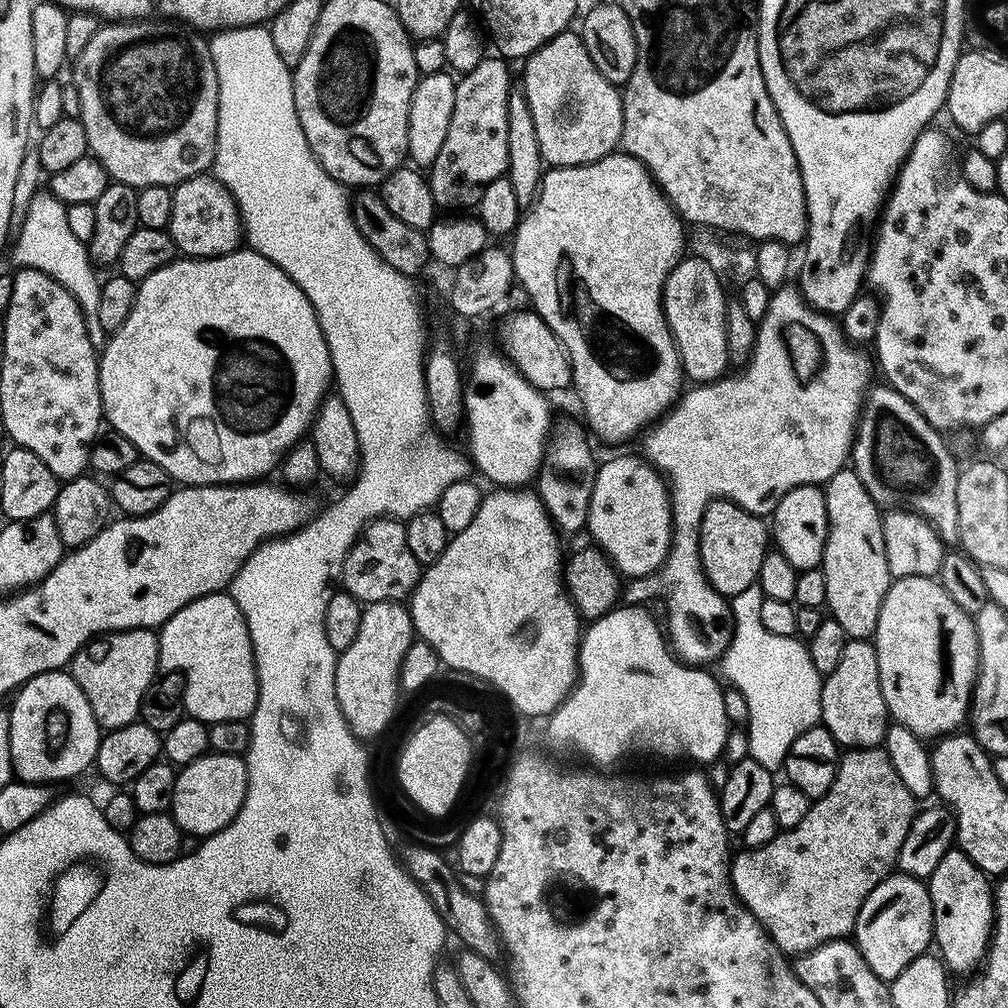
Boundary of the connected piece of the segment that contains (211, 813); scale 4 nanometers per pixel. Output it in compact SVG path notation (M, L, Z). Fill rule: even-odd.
M209 751L207 756L183 765L176 772L170 815L189 837L212 836L218 830L230 826L230 822L242 810L242 802L248 789L248 765L243 759L228 752Z

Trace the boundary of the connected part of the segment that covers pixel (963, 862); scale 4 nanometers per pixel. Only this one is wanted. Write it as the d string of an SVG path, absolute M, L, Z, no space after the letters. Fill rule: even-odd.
M953 850L938 862L926 881L932 903L932 930L938 955L949 969L972 968L988 955L994 923L994 888L990 878L965 852Z

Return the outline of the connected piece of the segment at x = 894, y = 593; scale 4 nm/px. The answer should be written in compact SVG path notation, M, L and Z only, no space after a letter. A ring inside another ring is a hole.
M911 576L893 579L886 590L882 610L878 610L878 626L874 637L878 654L878 678L882 682L882 698L886 698L889 717L895 723L914 730L925 742L959 733L965 727L972 707L972 691L980 669L980 647L975 619L946 594L939 579Z

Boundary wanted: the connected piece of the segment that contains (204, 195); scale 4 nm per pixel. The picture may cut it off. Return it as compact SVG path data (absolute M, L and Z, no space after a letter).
M201 174L189 180L183 180L182 183L172 188L172 197L174 198L174 206L170 210L170 222L166 230L172 236L174 246L181 257L205 260L215 256L225 256L241 247L242 221L240 208L236 204L236 199L230 194L230 190L224 183L217 180L215 175Z

